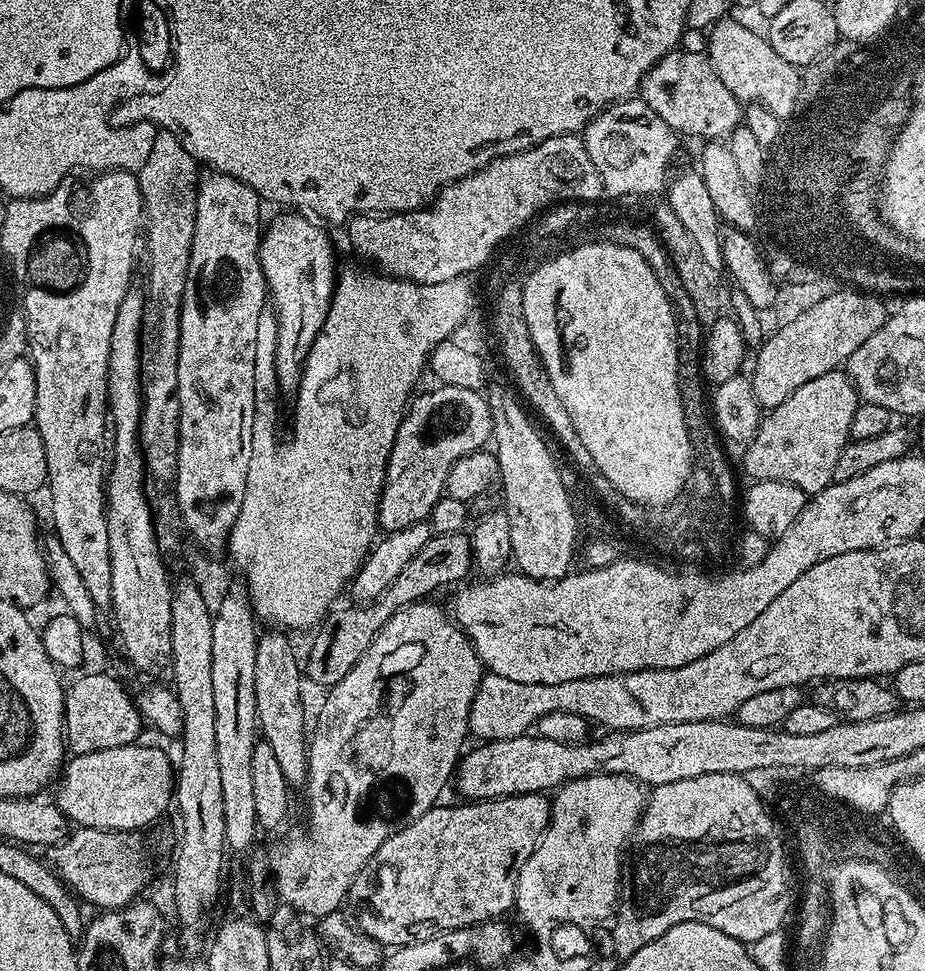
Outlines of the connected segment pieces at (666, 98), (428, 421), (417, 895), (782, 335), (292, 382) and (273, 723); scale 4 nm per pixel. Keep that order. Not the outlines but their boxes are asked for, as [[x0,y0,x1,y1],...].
[[638,51,742,142],[378,384,493,533],[347,792,552,946],[750,290,890,409],[260,210,338,394],[255,630,308,789]]

